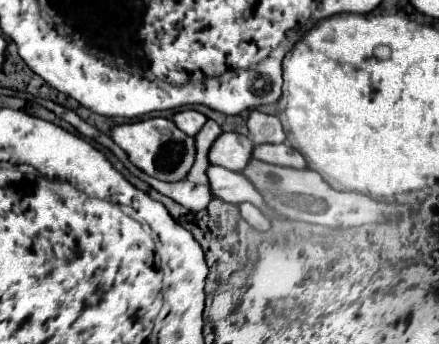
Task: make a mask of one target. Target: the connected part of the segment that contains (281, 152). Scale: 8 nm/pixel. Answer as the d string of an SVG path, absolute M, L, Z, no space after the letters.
M256 145L254 159L260 159L260 161L270 163L270 165L280 165L280 167L306 169L304 157L288 145Z

